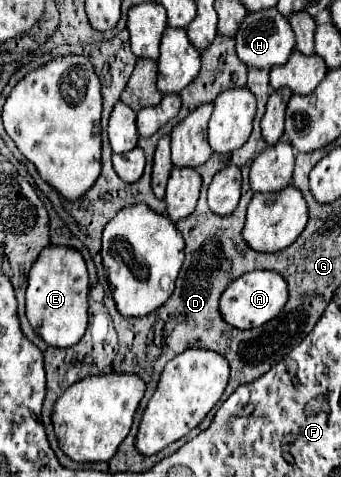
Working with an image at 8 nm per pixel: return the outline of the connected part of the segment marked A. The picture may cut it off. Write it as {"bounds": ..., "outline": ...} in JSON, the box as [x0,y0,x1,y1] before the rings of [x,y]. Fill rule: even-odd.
{"bounds":[219,271,287,329],"outline":[[[251,271],[231,281],[231,285],[227,285],[227,289],[221,293],[221,299],[219,299],[219,311],[223,321],[227,321],[229,325],[237,329],[253,329],[277,317],[279,311],[285,307],[285,303],[287,303],[287,283],[279,273]]]}

